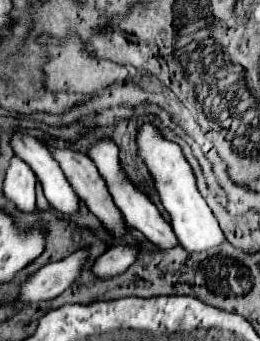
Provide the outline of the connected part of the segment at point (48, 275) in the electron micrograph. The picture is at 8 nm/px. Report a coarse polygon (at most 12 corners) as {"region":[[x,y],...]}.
{"region":[[90,247],[44,265],[22,285],[20,301],[54,299],[80,279]]}

